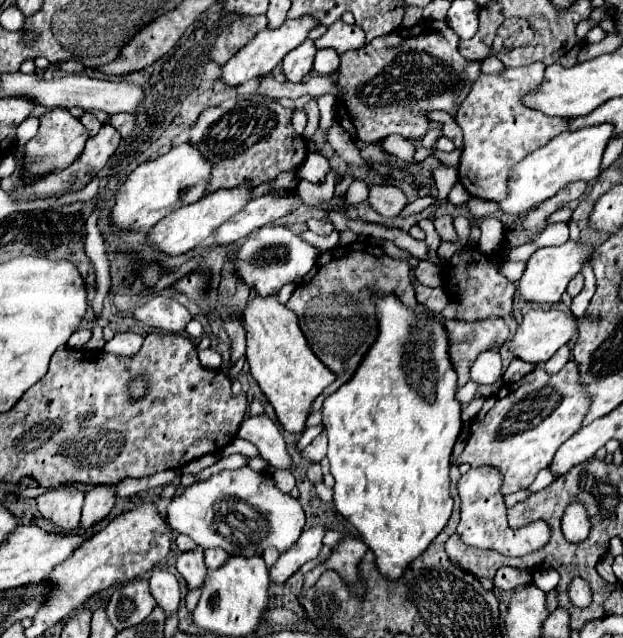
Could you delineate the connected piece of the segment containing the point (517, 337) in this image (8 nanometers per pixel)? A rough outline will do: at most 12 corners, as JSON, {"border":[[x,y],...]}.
{"border":[[531,308],[507,348],[531,364],[549,360],[577,332],[559,308]]}

